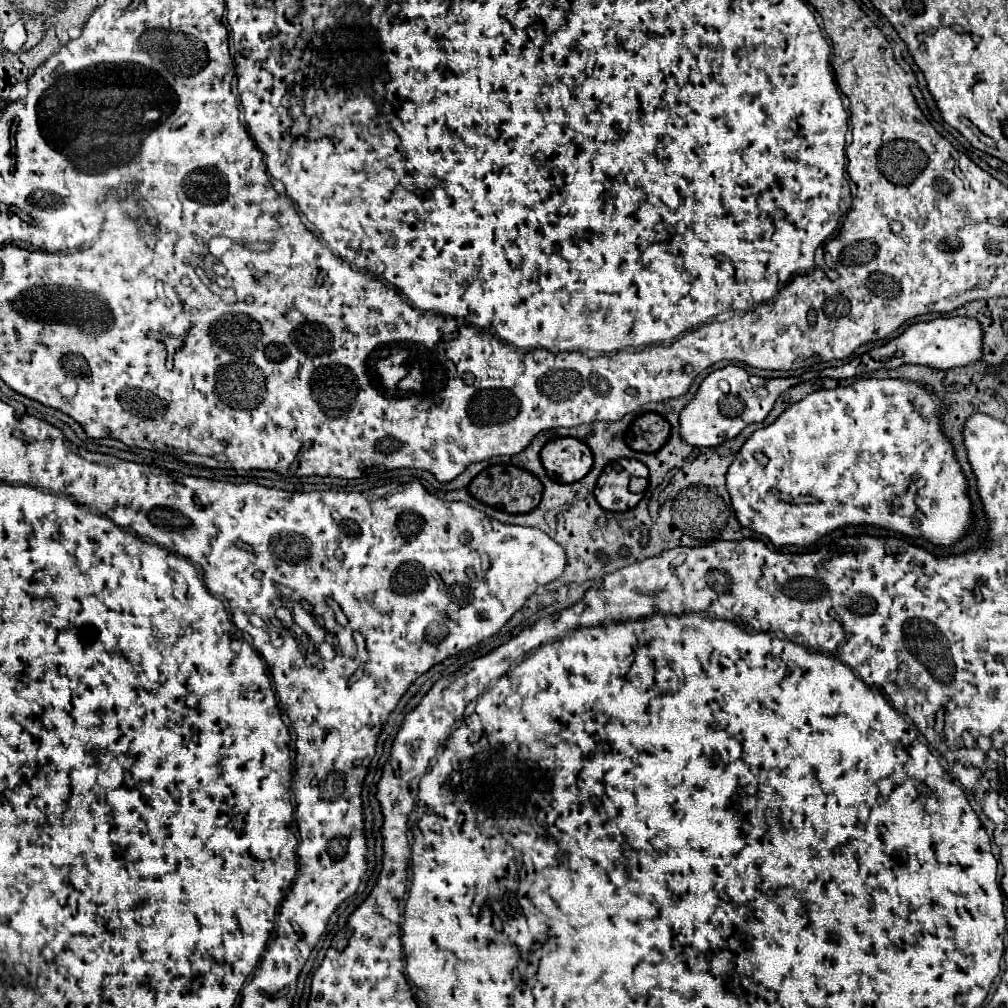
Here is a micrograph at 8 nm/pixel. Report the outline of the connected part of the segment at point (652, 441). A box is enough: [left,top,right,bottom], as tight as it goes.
[624,412,670,452]

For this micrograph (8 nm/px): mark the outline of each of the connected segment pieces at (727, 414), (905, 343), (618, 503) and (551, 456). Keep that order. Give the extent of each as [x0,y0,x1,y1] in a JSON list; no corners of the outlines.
[[678,364,802,448],[820,316,982,378],[594,458,648,512],[540,438,594,484]]

